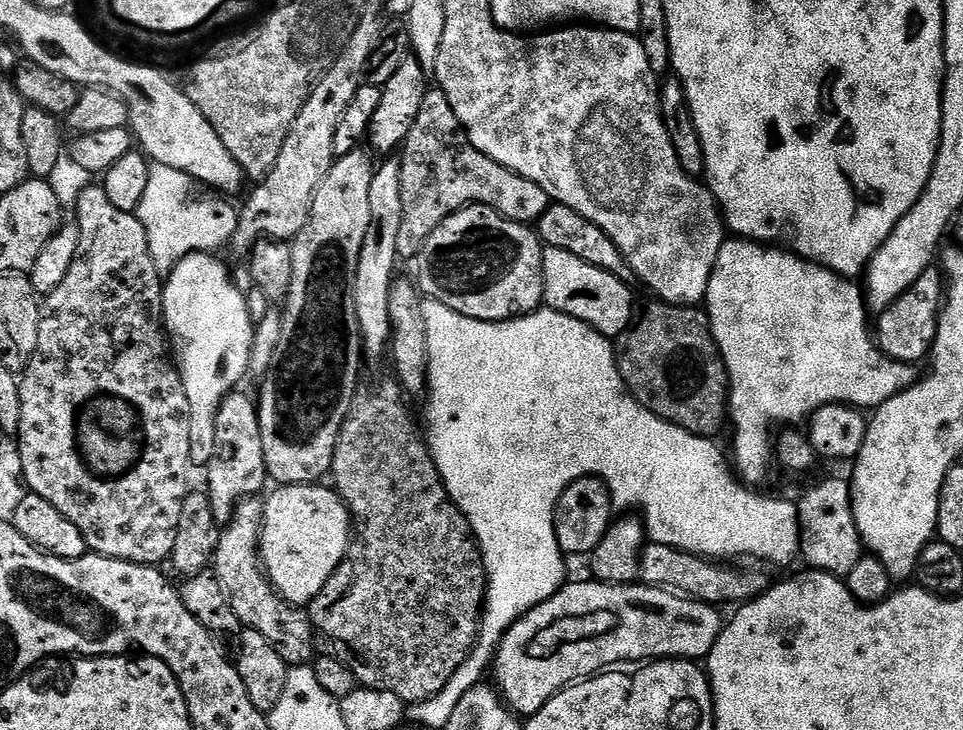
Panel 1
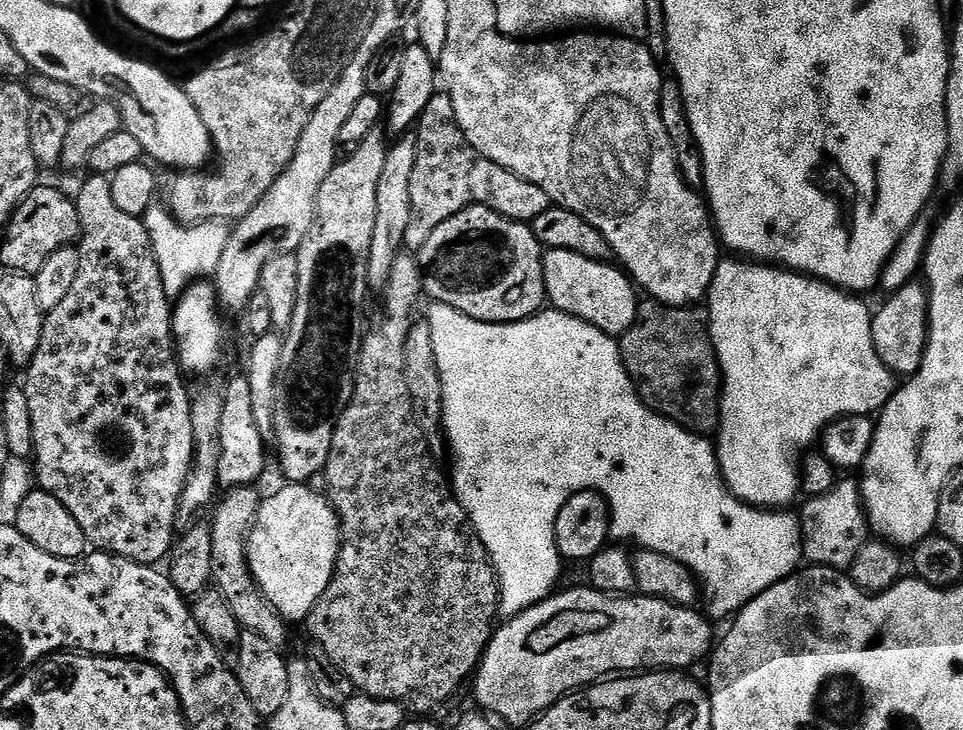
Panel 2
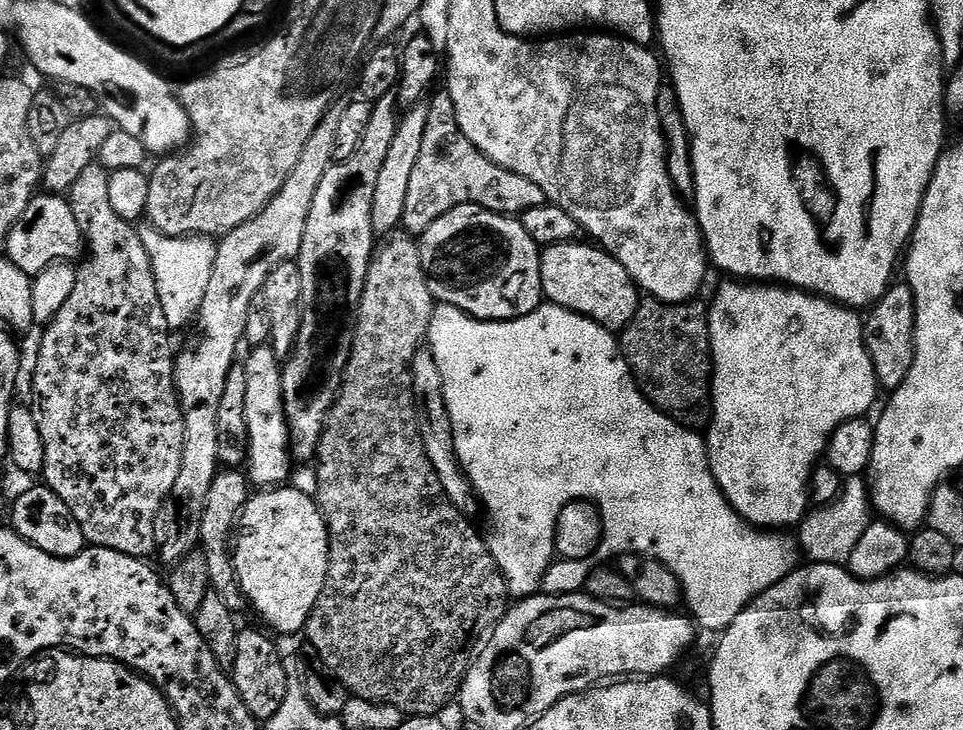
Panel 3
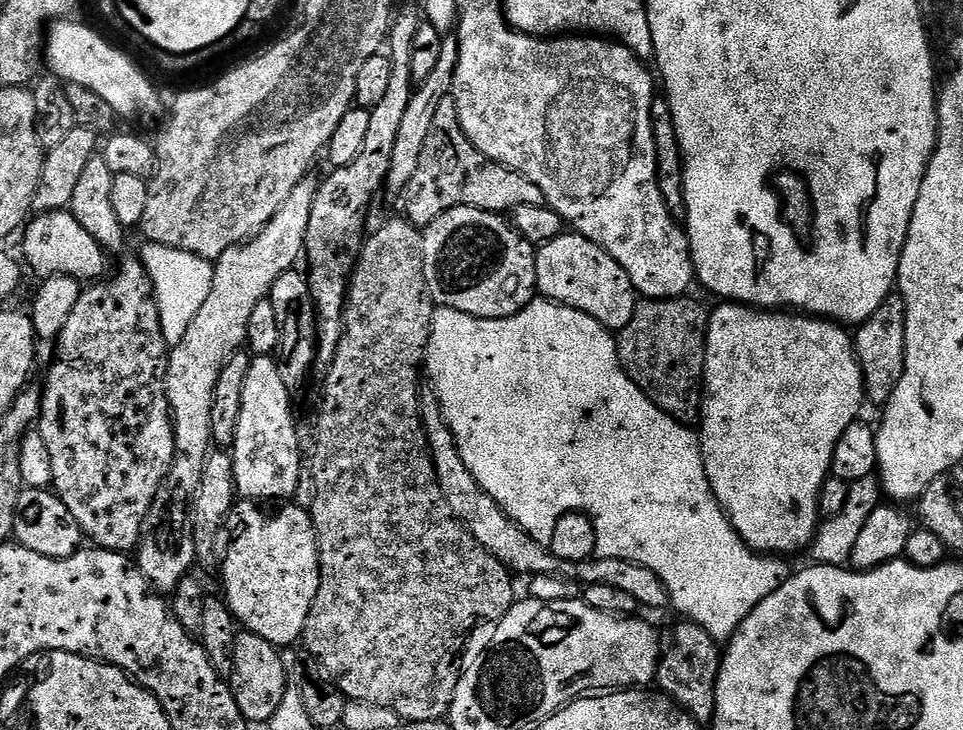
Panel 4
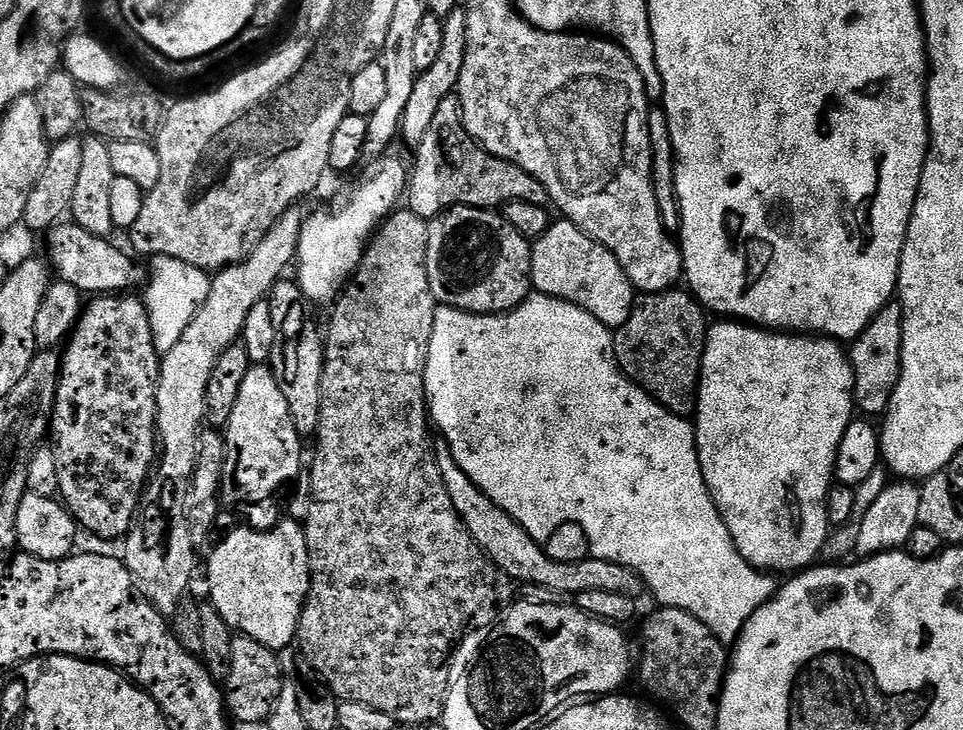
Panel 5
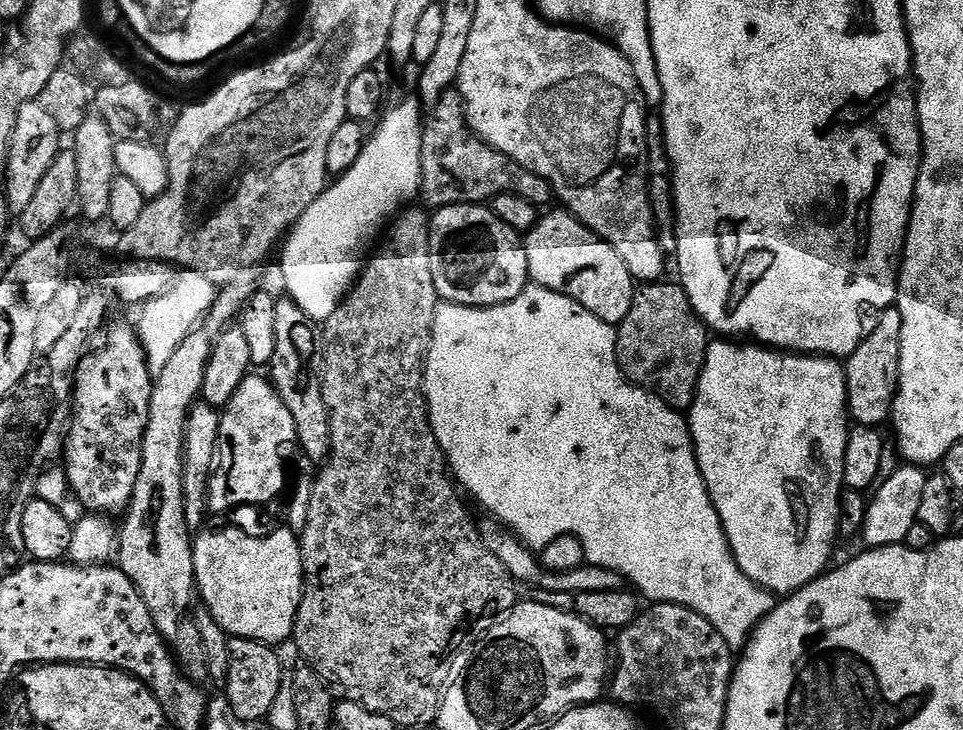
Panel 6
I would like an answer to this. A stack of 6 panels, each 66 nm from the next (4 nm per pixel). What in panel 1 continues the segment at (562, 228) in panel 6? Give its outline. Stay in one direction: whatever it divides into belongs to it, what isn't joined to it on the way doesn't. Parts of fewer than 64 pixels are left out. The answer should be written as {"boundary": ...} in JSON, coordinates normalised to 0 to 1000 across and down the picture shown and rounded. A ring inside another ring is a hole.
{"boundary":[[[566,338],[565,342],[565,403],[567,416],[574,427],[583,427],[592,436],[600,436],[600,441],[609,441],[609,447],[613,447],[619,455],[623,455],[626,460],[632,463],[642,463],[647,455],[652,453],[658,442],[658,427],[656,433],[656,400],[652,396],[653,390],[649,385],[643,384],[638,375],[633,375],[629,370],[625,370],[621,364],[613,364],[613,359],[604,359],[604,353],[598,352],[597,348],[588,348],[588,342],[579,342],[578,340]]]}

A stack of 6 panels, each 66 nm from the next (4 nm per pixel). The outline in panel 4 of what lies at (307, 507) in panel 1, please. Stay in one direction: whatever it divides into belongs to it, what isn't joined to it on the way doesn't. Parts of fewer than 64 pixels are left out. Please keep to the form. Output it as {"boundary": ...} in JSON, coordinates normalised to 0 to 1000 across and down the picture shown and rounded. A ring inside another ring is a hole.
{"boundary":[[[295,696],[279,712],[274,712],[270,701],[260,703],[258,719],[246,732],[237,758],[234,762],[232,758],[227,784],[228,795],[233,799],[231,821],[243,841],[246,856],[268,868],[268,874],[276,874],[276,879],[280,879],[286,888],[304,886],[316,870],[318,847],[322,841],[322,830],[326,830],[332,796],[332,760],[321,697]]]}

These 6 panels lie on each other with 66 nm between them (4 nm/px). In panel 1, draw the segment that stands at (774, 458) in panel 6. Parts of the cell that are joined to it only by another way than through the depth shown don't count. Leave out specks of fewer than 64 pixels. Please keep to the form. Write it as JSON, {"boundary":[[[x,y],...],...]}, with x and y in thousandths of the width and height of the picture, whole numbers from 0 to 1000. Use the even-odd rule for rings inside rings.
{"boundary":[[[756,326],[753,327],[752,336],[750,337],[750,342],[746,348],[746,359],[741,364],[741,370],[737,375],[737,392],[735,393],[735,404],[733,407],[733,426],[735,429],[735,440],[737,441],[737,447],[739,448],[739,456],[741,458],[741,463],[744,464],[744,473],[746,474],[746,479],[750,485],[750,490],[752,492],[752,500],[756,504],[756,523],[758,527],[758,586],[761,586],[764,593],[760,597],[760,619],[759,623],[762,626],[762,641],[766,648],[767,656],[772,659],[772,662],[778,666],[786,666],[785,663],[789,663],[793,656],[798,652],[798,640],[801,636],[804,636],[804,592],[802,597],[801,586],[805,584],[805,581],[814,581],[810,584],[831,584],[836,579],[840,573],[847,568],[848,564],[854,559],[859,559],[862,553],[884,553],[886,559],[891,559],[894,562],[909,562],[915,559],[918,552],[920,552],[924,545],[928,545],[933,540],[937,540],[943,532],[949,530],[950,526],[953,525],[953,514],[951,515],[951,504],[945,499],[938,499],[937,496],[933,496],[931,493],[926,493],[922,488],[919,488],[917,482],[914,481],[907,456],[903,453],[903,444],[901,449],[901,432],[903,432],[902,423],[899,421],[899,405],[895,399],[894,390],[893,395],[889,390],[890,385],[888,382],[882,381],[880,378],[872,378],[869,373],[863,373],[861,367],[854,366],[853,362],[846,362],[845,359],[841,359],[840,356],[833,355],[832,351],[828,351],[826,345],[819,345],[809,337],[799,337],[795,334],[788,333],[783,329],[775,329],[772,326]]]}

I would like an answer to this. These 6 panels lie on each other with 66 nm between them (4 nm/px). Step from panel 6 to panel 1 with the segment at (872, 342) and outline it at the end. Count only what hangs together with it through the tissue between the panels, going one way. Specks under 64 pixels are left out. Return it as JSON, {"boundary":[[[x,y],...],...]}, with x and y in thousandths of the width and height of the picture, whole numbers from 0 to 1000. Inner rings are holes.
{"boundary":[[[975,366],[962,368],[949,386],[949,392],[942,395],[924,421],[917,423],[913,432],[914,445],[909,445],[908,464],[915,482],[926,493],[938,499],[950,500],[965,486],[968,471],[972,466],[972,453],[976,445],[976,423],[982,410],[982,384]]]}

